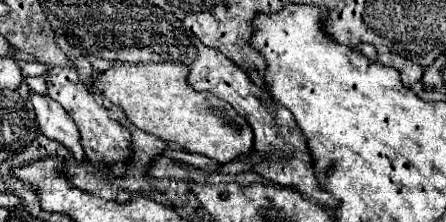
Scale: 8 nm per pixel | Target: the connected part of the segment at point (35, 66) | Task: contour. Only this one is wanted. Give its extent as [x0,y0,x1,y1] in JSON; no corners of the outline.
[18,62,48,76]

